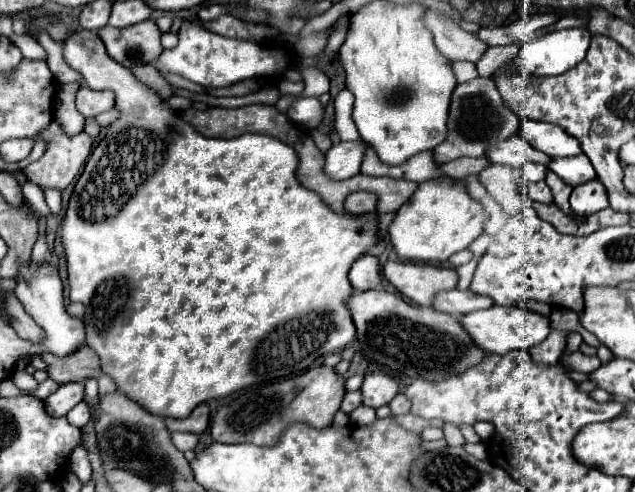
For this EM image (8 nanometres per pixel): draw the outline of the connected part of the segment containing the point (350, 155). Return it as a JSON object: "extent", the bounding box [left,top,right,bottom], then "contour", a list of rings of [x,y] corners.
{"extent":[324,143,364,181],"contour":[[[338,143],[326,153],[324,171],[330,179],[342,181],[360,173],[360,161],[364,157],[362,143]]]}

